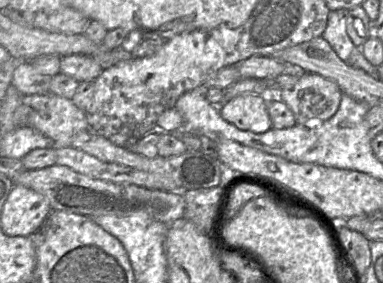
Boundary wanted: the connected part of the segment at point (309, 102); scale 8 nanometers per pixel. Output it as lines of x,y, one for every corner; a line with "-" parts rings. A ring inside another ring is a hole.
301,72
297,83
275,95
294,113
297,123
330,119
338,110
342,92
338,85
321,75

